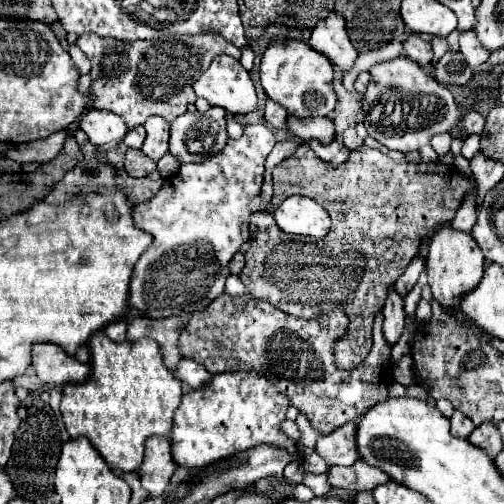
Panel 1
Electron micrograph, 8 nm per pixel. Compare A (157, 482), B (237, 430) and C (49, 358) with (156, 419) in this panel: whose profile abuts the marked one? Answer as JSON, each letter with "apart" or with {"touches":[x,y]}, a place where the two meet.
{"A":{"touches":[144,446]},"B":{"touches":[174,412]},"C":{"touches":[81,381]}}

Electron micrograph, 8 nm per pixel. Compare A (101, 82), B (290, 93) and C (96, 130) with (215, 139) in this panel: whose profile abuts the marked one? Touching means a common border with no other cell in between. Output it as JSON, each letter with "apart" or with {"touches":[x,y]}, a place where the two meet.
{"A":{"touches":[178,115]},"B":"apart","C":"apart"}

